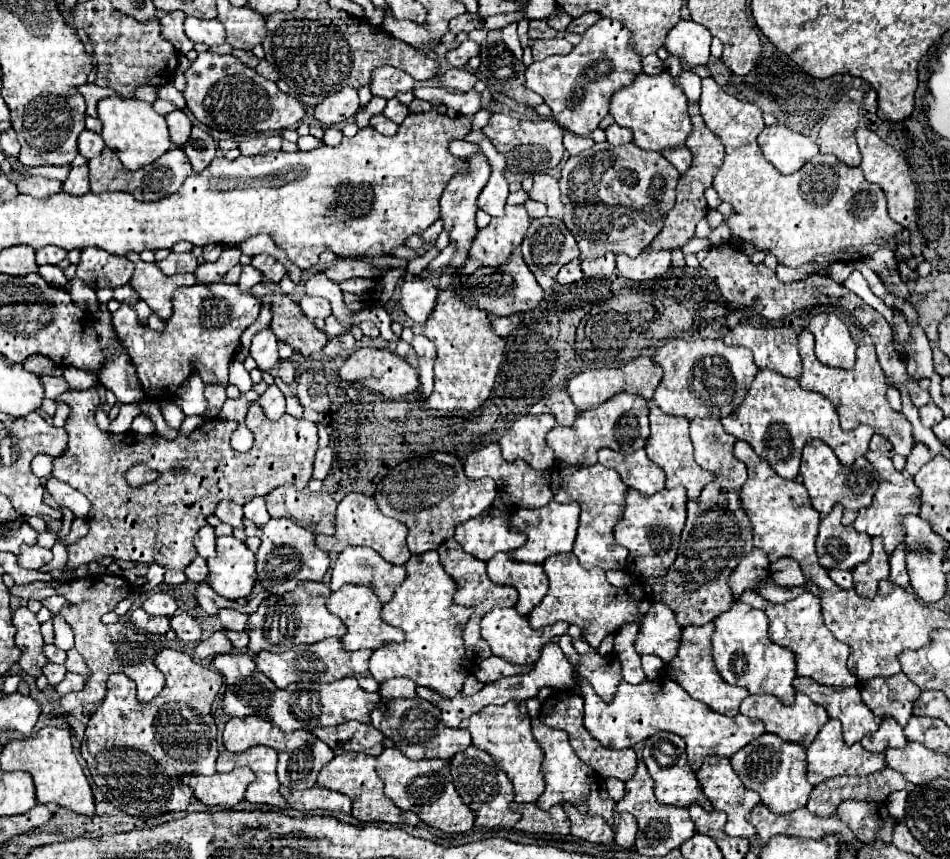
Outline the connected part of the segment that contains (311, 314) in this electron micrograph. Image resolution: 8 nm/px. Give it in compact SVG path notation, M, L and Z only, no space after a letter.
M302 296L298 300L300 310L304 312L304 316L308 320L316 320L316 318L328 318L330 312L330 302L324 298L312 298L312 296Z

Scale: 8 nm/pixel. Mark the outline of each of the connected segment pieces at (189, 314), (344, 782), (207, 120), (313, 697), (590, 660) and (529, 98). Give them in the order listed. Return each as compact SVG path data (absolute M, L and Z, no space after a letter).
M196 282L194 286L176 288L172 304L174 312L162 332L142 324L128 304L112 312L114 332L136 366L144 394L154 400L172 398L182 382L196 374L198 366L212 372L220 386L228 386L228 364L240 346L242 332L256 322L260 302L250 292L240 292L236 284Z
M346 752L334 756L334 760L320 770L318 784L330 790L342 792L352 800L352 816L360 822L390 822L390 824L408 824L408 814L392 804L390 798L384 796L384 782L376 774L376 758L360 752Z
M200 52L184 72L184 78L184 98L190 112L196 120L220 132L250 136L268 130L292 128L306 116L304 106L296 98L280 92L274 82L262 78L254 68L246 66L232 54L222 56L216 52Z
M216 654L212 666L224 676L224 712L230 716L260 716L284 732L292 730L314 730L318 726L338 726L348 720L370 724L370 712L380 704L380 694L370 694L358 686L354 676L336 680L330 684L306 684L296 682L280 690L274 682L258 672L256 662L248 654Z
M574 640L574 648L580 654L580 668L576 668L576 682L580 678L588 680L602 700L610 700L616 694L616 684L620 684L620 662L616 656L600 656L586 640Z
M510 24L508 28L488 32L488 38L480 46L482 46L482 52L480 52L482 66L478 68L478 78L486 84L486 88L490 92L508 96L510 100L516 100L518 104L524 104L528 108L536 108L536 106L540 106L544 102L536 92L530 92L524 86L526 64L520 60L522 46L520 46L520 40L518 40L518 34L516 34L516 24Z

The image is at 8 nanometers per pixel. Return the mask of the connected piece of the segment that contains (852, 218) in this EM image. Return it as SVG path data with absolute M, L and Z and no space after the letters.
M710 78L702 80L700 114L708 128L712 128L716 136L720 136L726 148L724 164L714 176L712 188L718 192L722 202L728 202L732 206L732 214L724 220L732 236L742 242L752 242L758 250L774 254L782 266L790 268L804 266L816 256L832 256L840 262L854 262L858 258L868 258L880 246L896 250L896 234L904 228L888 216L884 192L878 188L878 184L868 182L860 168L848 168L846 164L840 164L840 160L832 154L818 154L794 174L784 176L776 172L776 168L772 168L772 164L762 156L756 142L758 134L764 128L760 108L726 94Z

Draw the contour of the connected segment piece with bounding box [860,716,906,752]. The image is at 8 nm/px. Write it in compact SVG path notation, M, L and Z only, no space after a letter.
M884 716L880 728L874 734L866 736L860 744L872 752L884 752L886 748L904 748L904 728L892 716Z

